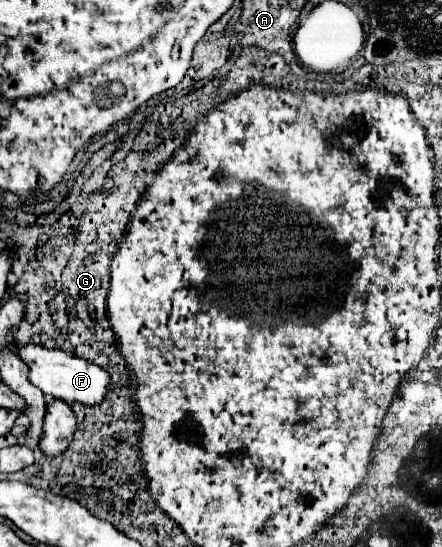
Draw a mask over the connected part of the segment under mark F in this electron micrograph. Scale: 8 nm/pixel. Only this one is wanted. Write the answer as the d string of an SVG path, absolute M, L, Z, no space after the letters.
M18 346L18 354L30 368L30 382L38 386L44 396L58 398L68 404L78 402L82 406L100 406L108 396L108 386L112 378L104 368L100 368L92 360L84 360L74 354L66 354L64 350L52 350L44 346Z

